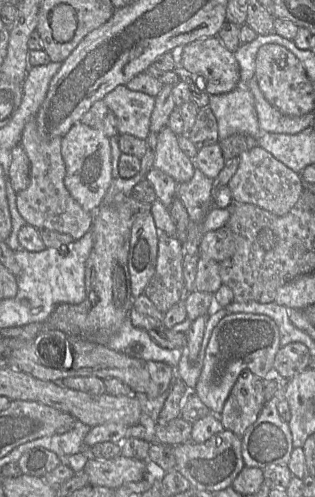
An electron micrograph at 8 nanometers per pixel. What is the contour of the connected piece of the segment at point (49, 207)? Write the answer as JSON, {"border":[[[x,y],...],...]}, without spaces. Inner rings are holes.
{"border":[[[34,118],[26,123],[21,145],[30,161],[31,181],[25,190],[17,193],[16,206],[28,225],[69,234],[77,240],[92,229],[94,213],[84,210],[65,187],[65,163],[61,154],[61,143],[60,136],[41,135]]]}

